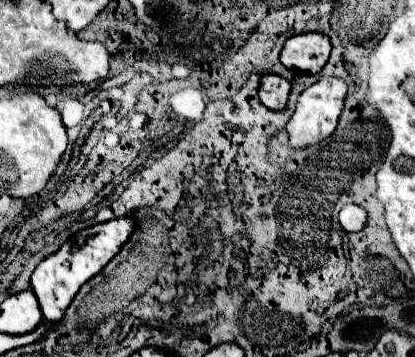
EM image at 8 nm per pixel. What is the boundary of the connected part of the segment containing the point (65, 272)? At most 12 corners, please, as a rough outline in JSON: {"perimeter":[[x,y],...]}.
{"perimeter":[[131,217],[87,227],[31,275],[41,313],[59,321],[73,297],[119,253]]}

